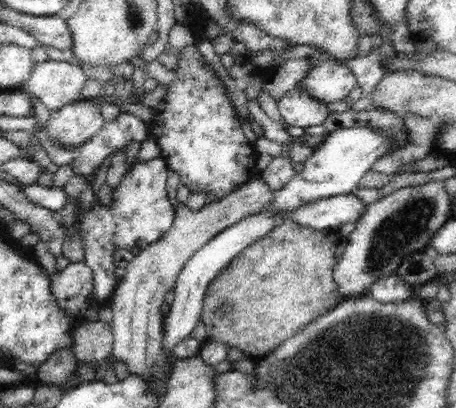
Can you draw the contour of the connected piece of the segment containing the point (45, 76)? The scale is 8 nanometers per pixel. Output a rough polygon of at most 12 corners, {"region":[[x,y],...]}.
{"region":[[48,59],[32,65],[20,90],[51,113],[80,101],[80,65]]}

